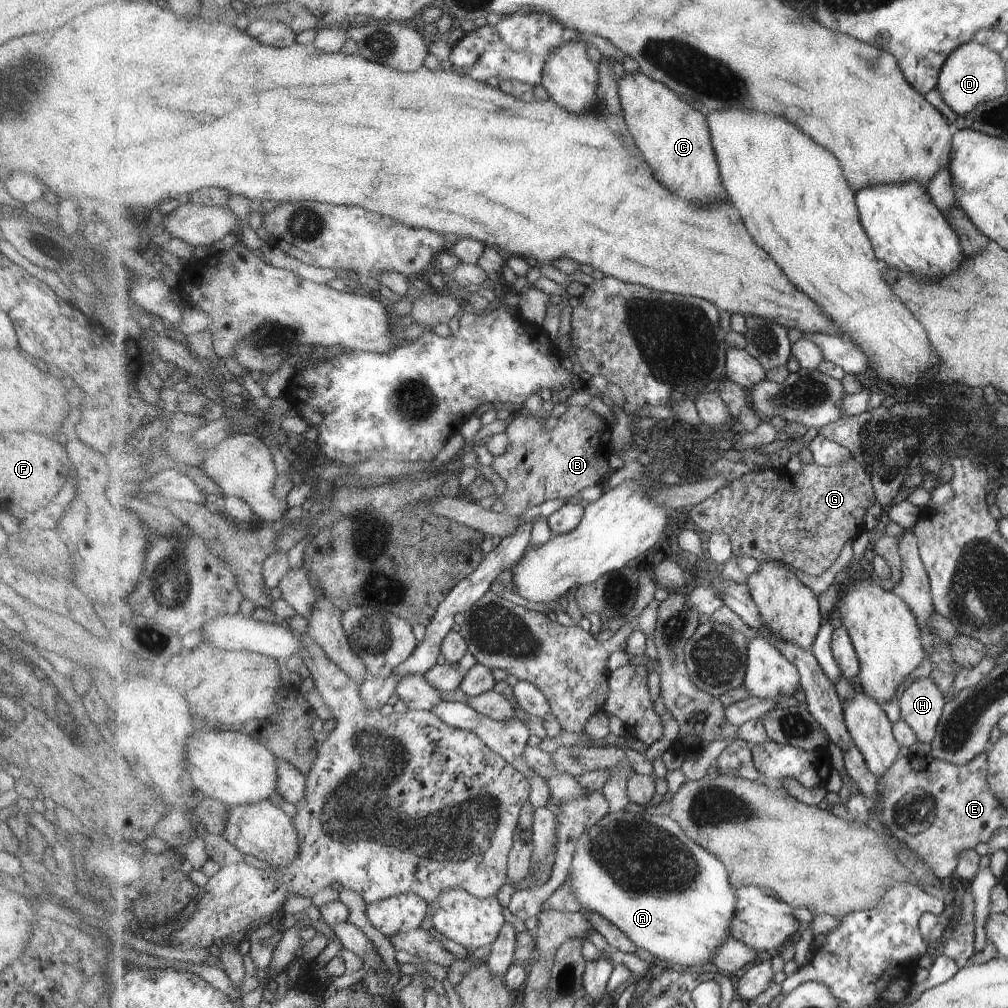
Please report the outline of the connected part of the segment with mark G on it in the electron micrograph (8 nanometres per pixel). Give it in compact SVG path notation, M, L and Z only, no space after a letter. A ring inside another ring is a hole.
M852 457L849 458L847 462L839 462L839 464L835 464L835 466L819 466L819 463L816 463L815 461L802 464L801 471L797 473L790 473L785 467L780 466L777 466L777 470L765 467L757 472L751 471L749 473L745 473L742 477L727 484L727 486L723 486L723 488L721 488L717 494L713 494L711 498L707 498L707 500L700 502L698 505L694 505L690 511L690 516L692 517L694 524L701 531L705 530L705 532L711 532L713 534L715 534L715 532L724 532L727 534L727 536L731 538L731 542L733 542L733 546L735 546L736 549L755 548L755 552L757 552L759 559L776 559L790 564L794 570L802 571L809 576L821 576L823 572L829 570L829 568L835 564L835 560L841 556L841 550L845 548L845 544L847 544L849 540L853 540L853 538L855 538L861 530L865 531L864 522L865 514L867 514L867 508L877 503L874 479L871 478L871 474L866 470L866 467L861 466L861 463L857 462L857 459Z

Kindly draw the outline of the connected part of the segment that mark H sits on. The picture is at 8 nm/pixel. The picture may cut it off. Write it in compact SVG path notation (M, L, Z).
M922 676L907 684L906 691L899 700L901 719L915 729L919 742L932 744L937 736L940 720L948 702L943 693L942 687L934 679Z

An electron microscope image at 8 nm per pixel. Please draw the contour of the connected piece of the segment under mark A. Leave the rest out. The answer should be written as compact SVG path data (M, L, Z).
M609 813L579 840L572 872L573 890L582 910L608 918L635 942L637 948L643 948L669 964L687 967L713 964L715 954L719 954L723 944L731 938L738 898L730 871L722 859L699 846L670 814Z

